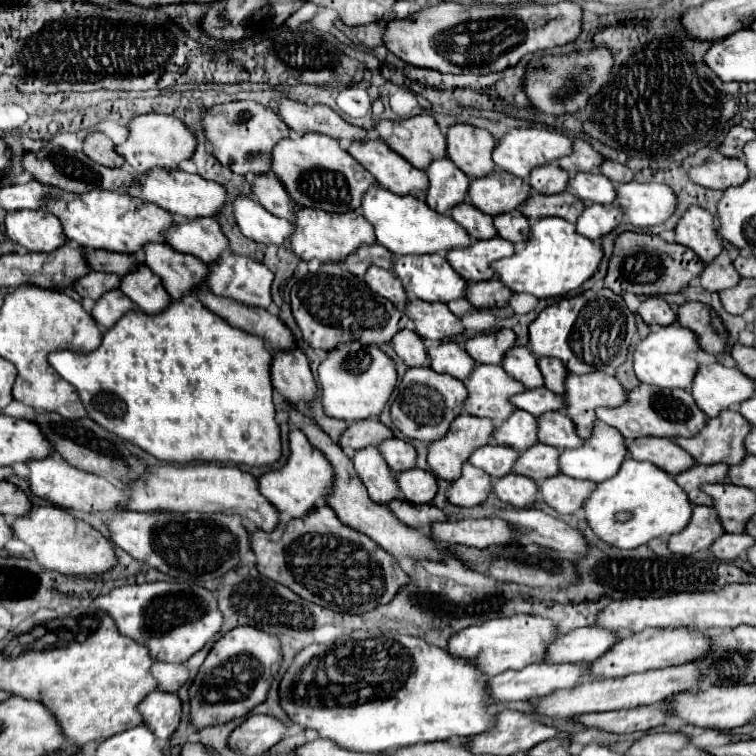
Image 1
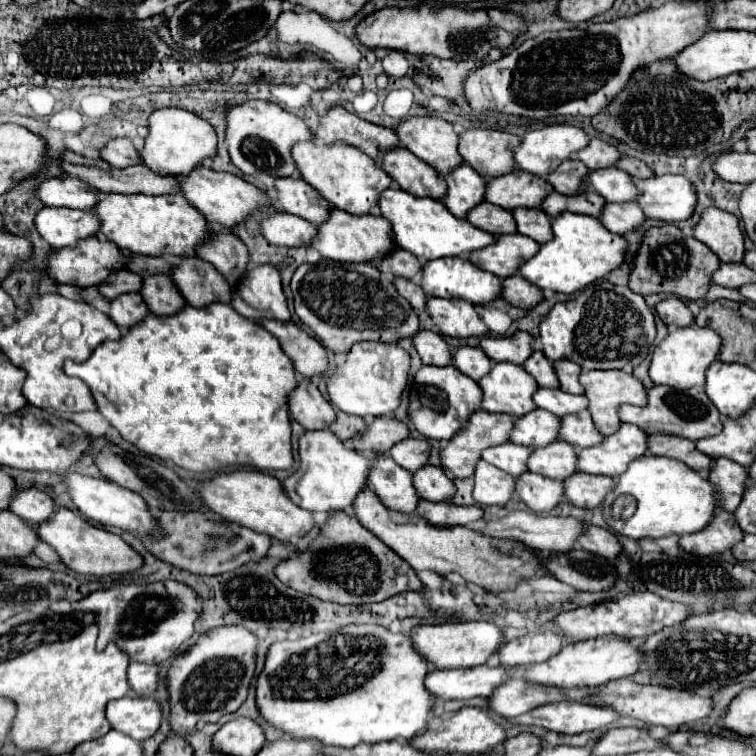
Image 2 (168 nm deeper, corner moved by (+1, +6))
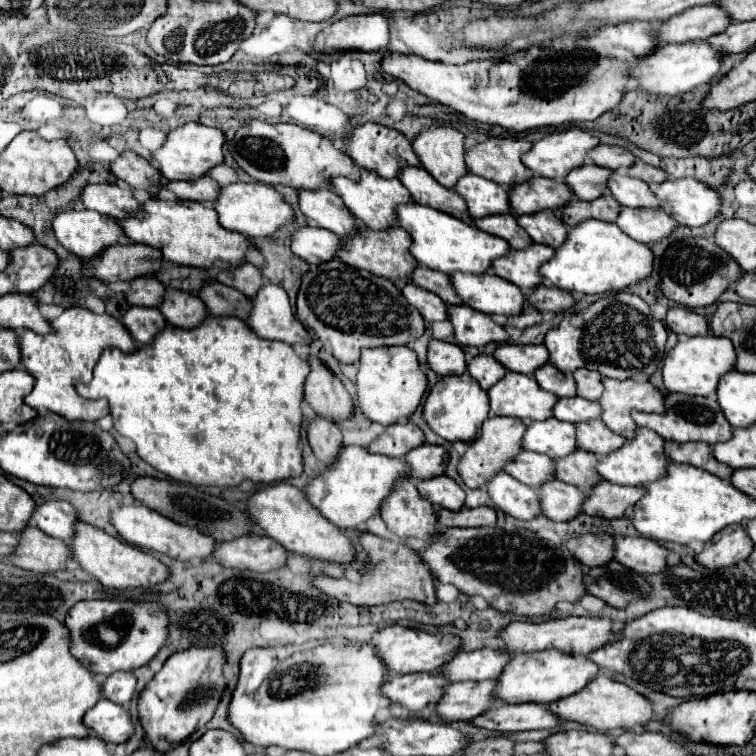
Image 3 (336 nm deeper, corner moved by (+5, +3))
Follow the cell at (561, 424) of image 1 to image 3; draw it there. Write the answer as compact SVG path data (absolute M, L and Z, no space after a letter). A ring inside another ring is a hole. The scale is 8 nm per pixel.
M601 418L577 424L577 446L597 456L607 456L619 450L625 442L627 438L609 430Z

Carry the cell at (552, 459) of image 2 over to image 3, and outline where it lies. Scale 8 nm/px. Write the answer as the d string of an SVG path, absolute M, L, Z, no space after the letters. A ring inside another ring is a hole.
M577 450L561 460L555 460L557 480L573 484L573 486L581 488L583 492L589 492L589 488L593 488L597 482L601 482L601 476L595 470L597 462L599 462L599 458L595 454Z

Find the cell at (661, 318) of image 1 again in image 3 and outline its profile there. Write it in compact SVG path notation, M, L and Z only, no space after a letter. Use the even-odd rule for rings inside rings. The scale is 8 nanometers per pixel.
M681 306L669 308L665 324L675 334L687 334L687 336L707 336L709 334L707 318L701 314L695 314L693 310L681 308Z

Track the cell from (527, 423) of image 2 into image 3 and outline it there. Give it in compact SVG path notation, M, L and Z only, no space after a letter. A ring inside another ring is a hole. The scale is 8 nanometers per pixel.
M549 418L543 422L529 422L523 436L523 448L547 454L549 458L563 458L577 450L575 426Z

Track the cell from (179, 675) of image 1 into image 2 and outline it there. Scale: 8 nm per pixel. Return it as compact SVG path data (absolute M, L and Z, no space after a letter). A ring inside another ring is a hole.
M131 663L127 679L133 689L133 695L149 697L159 685L159 667L149 663Z

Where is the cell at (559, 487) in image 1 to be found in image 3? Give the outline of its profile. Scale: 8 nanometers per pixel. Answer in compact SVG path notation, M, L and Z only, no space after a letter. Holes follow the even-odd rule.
M601 480L597 486L593 486L591 494L585 500L583 512L591 516L601 516L607 520L623 518L627 510L631 510L643 496L643 486L619 486L607 480Z

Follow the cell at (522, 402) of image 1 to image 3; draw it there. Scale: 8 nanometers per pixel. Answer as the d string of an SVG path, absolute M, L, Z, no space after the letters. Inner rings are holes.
M559 398L559 404L555 404L555 418L565 420L571 424L579 424L585 420L593 420L601 416L601 406L597 402L585 400L585 398Z

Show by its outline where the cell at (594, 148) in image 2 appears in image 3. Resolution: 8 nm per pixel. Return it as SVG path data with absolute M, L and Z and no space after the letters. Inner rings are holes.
M601 144L599 148L595 148L589 158L591 158L593 164L603 166L603 168L611 168L611 170L629 168L637 160L629 150L625 150L621 146L605 146L605 144Z

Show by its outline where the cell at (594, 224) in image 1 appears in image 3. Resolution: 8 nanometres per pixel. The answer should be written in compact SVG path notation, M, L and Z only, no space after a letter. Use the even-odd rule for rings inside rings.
M621 208L617 226L637 242L655 244L669 238L677 228L677 220L659 208Z

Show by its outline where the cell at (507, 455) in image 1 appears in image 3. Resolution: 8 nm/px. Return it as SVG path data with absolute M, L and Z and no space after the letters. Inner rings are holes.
M523 450L505 466L505 472L531 488L539 488L547 480L555 478L555 462L545 454Z

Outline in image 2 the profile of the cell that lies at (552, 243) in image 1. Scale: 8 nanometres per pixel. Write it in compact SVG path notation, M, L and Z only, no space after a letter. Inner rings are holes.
M561 213L551 223L553 239L541 245L541 249L527 261L521 263L519 275L537 285L539 289L551 289L559 293L575 293L593 281L605 277L609 271L617 269L625 255L625 239L621 235L609 233L603 225L599 225L599 219L593 219L589 215L577 215L577 213Z

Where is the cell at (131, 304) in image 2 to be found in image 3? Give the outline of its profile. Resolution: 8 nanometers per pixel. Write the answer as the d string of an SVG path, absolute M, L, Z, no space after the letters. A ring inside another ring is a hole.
M131 306L123 316L125 328L131 332L133 340L139 344L151 344L153 338L167 326L167 320L159 312L159 308Z

